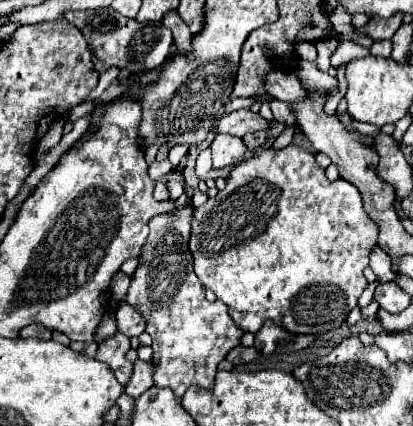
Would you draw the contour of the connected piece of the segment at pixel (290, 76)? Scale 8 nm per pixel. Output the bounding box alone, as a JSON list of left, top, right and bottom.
[264,69,304,101]

